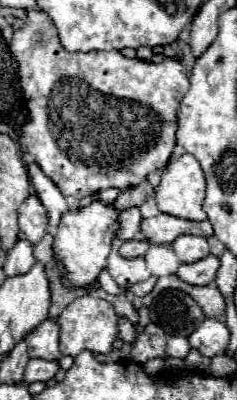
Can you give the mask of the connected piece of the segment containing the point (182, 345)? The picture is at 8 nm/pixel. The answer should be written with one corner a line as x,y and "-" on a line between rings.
169,336
169,338
167,338
165,356
171,356
171,358
185,358
189,350
191,350
191,346
189,346
187,338
183,338
183,336

